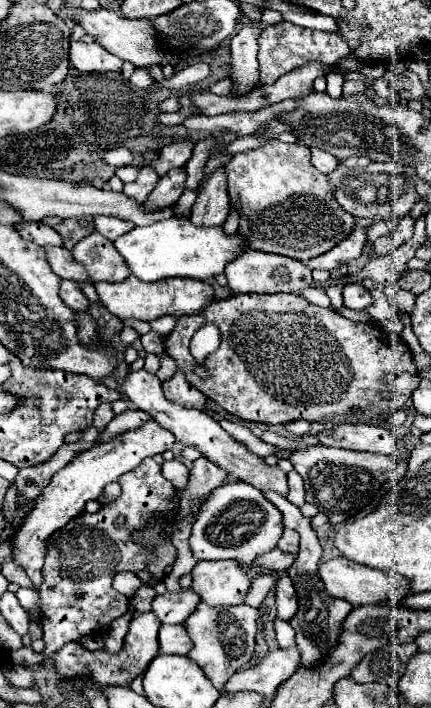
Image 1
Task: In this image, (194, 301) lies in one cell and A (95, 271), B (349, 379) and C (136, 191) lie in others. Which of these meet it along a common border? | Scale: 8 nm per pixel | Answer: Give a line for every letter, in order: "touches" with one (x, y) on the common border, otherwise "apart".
A: touches (113, 282)
B: touches (197, 313)
C: apart

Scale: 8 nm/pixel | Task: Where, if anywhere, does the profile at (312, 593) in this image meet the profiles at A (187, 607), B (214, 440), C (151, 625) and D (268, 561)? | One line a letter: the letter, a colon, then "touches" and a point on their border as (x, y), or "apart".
A: apart
B: touches (275, 492)
C: apart
D: touches (293, 563)

